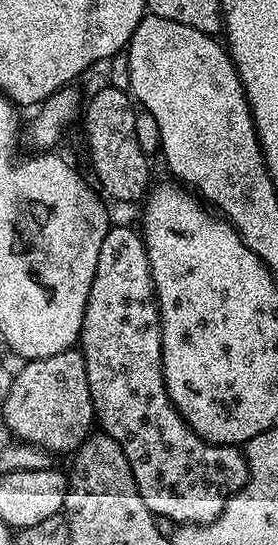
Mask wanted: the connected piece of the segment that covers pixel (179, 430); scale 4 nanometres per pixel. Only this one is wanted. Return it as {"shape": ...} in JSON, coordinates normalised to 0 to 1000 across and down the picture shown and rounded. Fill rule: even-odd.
{"shape":[[[403,413],[388,420],[378,440],[363,440],[363,464],[349,470],[349,499],[335,499],[335,521],[320,528],[320,550],[306,558],[306,580],[284,611],[281,640],[299,644],[306,661],[306,690],[320,690],[320,727],[335,727],[335,749],[353,787],[388,796],[421,815],[435,815],[435,829],[450,829],[450,844],[464,844],[464,859],[478,859],[478,881],[507,903],[507,917],[543,934],[561,952],[604,950],[626,961],[683,961],[737,965],[763,958],[809,932],[809,925],[863,895],[888,886],[888,842],[878,828],[853,818],[773,818],[680,785],[669,771],[637,756],[629,743],[608,734],[608,719],[594,712],[586,662],[579,661],[579,594],[572,593],[572,558],[558,552],[558,523],[536,492],[536,470],[514,446],[514,431],[496,420],[468,422],[457,415]]]}

